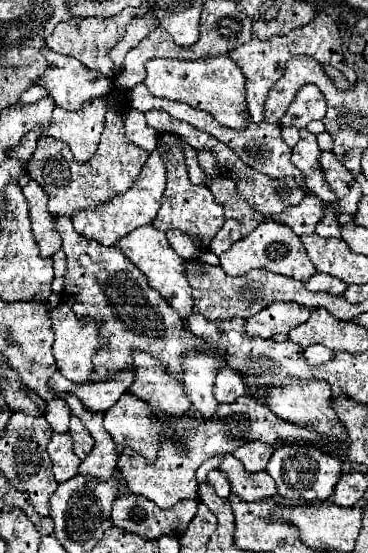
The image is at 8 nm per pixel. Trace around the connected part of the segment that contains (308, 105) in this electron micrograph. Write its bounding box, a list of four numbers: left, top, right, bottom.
[280,84,326,128]

